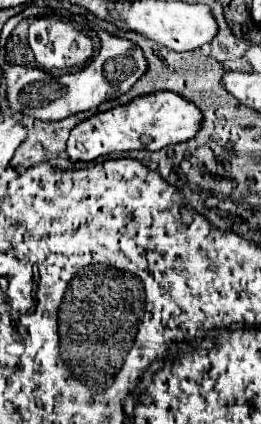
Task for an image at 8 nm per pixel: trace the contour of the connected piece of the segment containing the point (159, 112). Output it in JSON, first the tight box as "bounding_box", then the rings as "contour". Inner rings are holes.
{"bounding_box":[66,92,200,162],"contour":[[[156,92],[148,96],[134,98],[124,106],[114,106],[112,110],[98,112],[88,120],[72,128],[66,154],[72,162],[92,162],[98,156],[126,150],[160,150],[170,144],[190,140],[200,128],[200,110],[174,92]]]}

